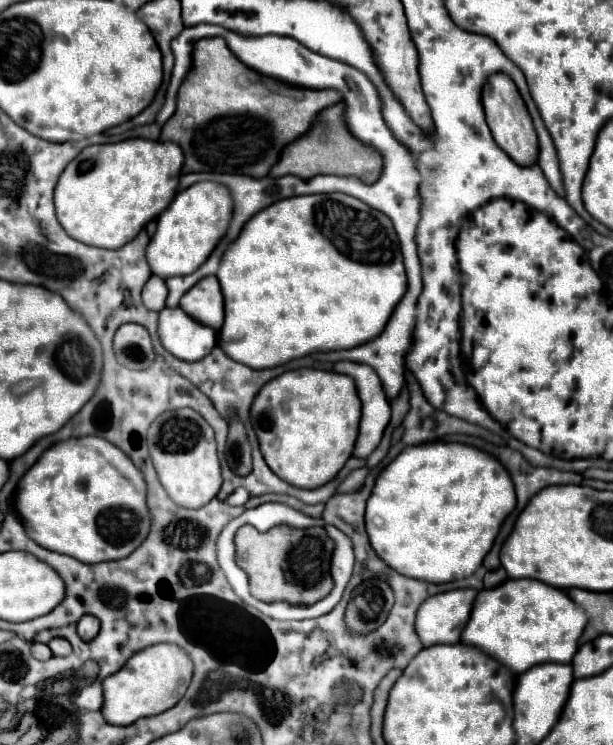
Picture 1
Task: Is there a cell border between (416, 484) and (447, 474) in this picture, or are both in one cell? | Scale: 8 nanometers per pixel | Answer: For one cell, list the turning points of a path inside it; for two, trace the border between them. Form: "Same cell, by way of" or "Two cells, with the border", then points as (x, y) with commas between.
Same cell, by way of (430, 480)

